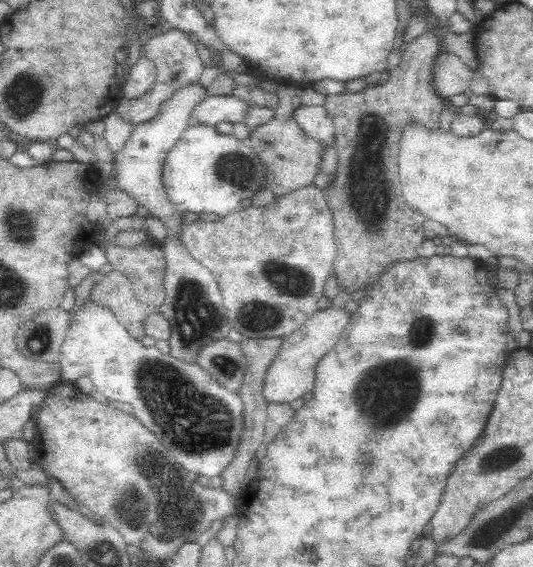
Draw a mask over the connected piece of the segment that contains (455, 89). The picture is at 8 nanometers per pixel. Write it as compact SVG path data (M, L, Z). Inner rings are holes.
M447 49L435 59L432 73L432 87L435 94L443 98L451 95L469 94L473 69L461 56Z

